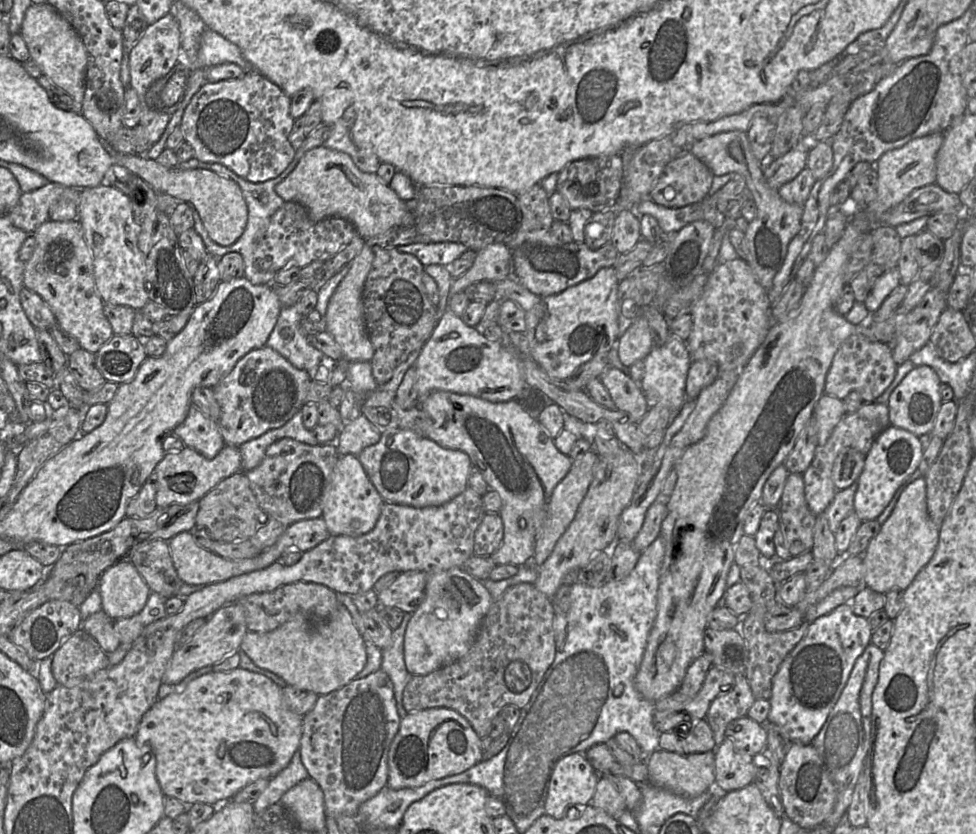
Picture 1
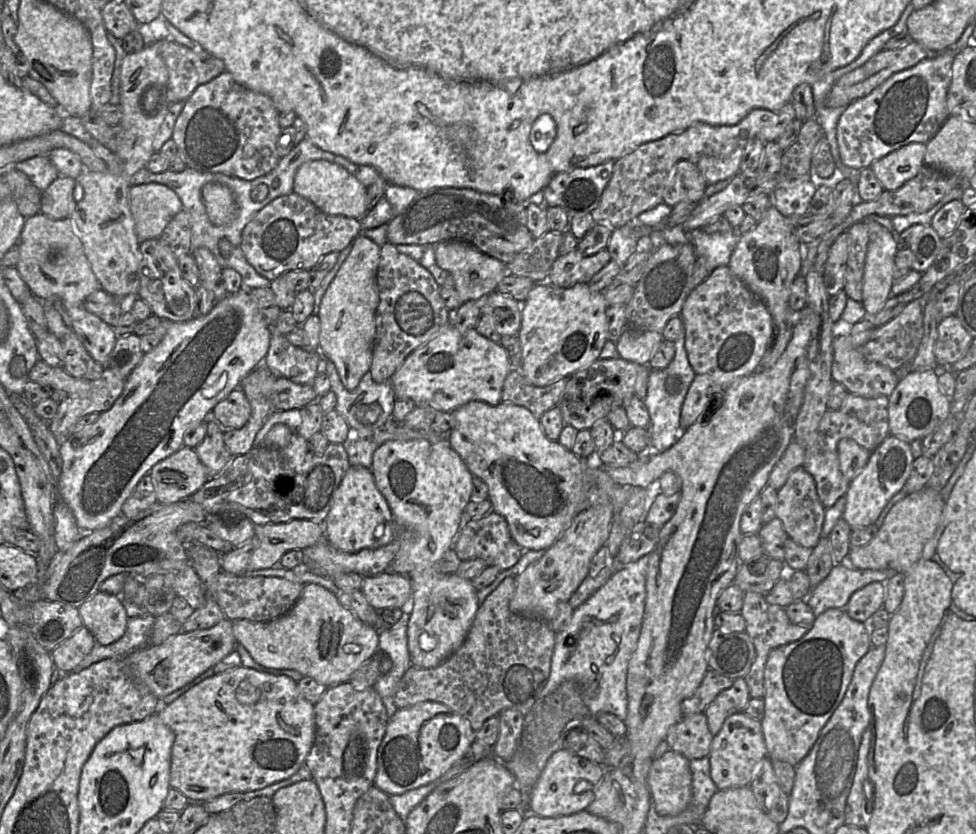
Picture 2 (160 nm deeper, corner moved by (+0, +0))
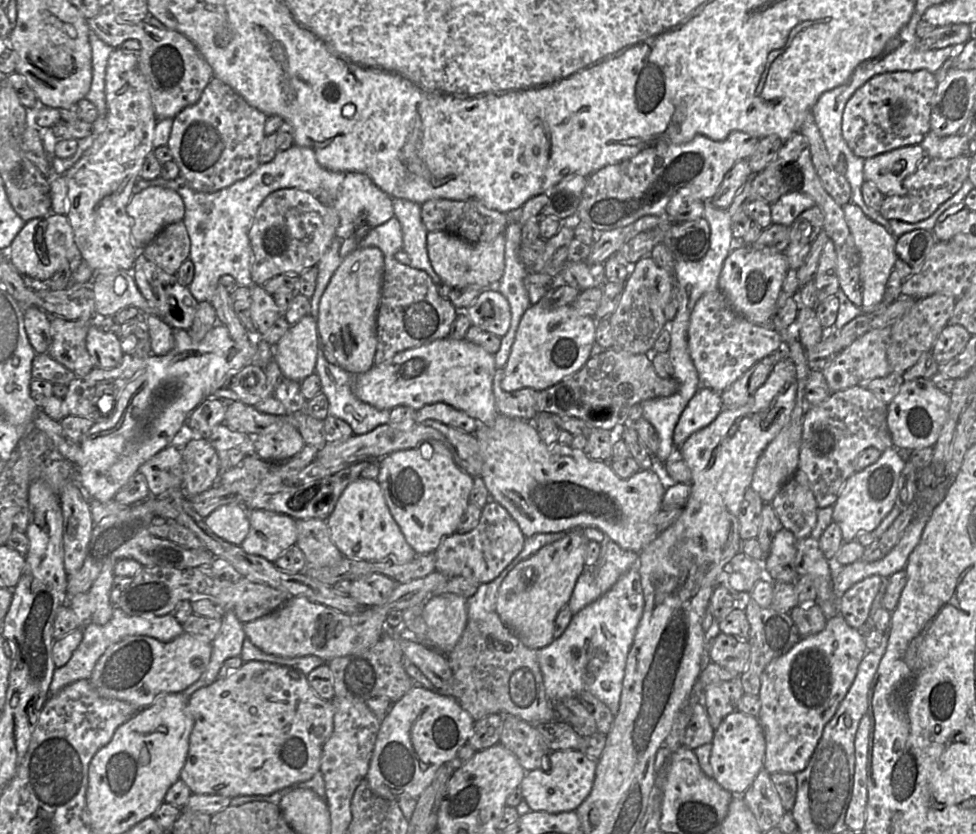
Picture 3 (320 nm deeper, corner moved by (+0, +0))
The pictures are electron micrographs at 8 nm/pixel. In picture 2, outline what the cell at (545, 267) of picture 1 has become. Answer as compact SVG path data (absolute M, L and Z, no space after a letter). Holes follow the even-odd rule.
M604 248L594 255L585 256L578 249L560 255L554 261L548 281L561 288L573 287L589 280L611 261L611 255Z

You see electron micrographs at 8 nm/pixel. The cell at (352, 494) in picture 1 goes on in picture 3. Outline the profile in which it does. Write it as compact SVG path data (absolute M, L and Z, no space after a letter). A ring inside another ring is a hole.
M359 477L348 484L326 522L332 541L345 557L402 564L418 555L394 520L376 479Z

